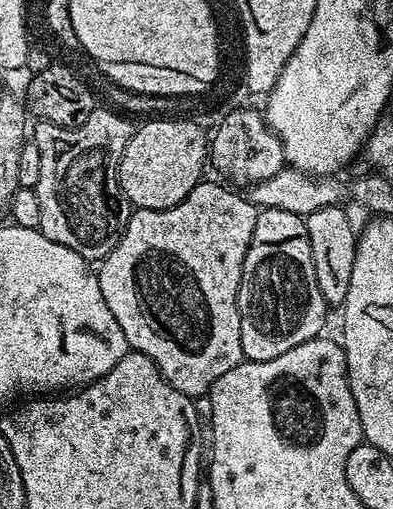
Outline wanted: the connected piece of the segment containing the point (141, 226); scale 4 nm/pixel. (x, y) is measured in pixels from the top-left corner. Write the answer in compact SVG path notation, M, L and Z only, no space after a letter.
M199 182L177 205L173 205L164 211L145 211L142 209L132 210L131 220L127 222L127 227L123 234L119 236L117 245L98 264L97 274L101 285L101 297L105 297L105 305L109 305L109 313L117 317L117 325L121 325L121 333L125 333L127 346L132 351L139 351L145 357L149 357L155 363L155 368L173 389L192 397L206 396L210 392L211 386L229 369L233 369L238 363L244 362L243 350L241 349L241 316L239 316L239 282L241 281L241 269L245 261L245 253L251 244L253 229L257 225L259 211L250 198L238 195L238 190L230 186L219 183Z

